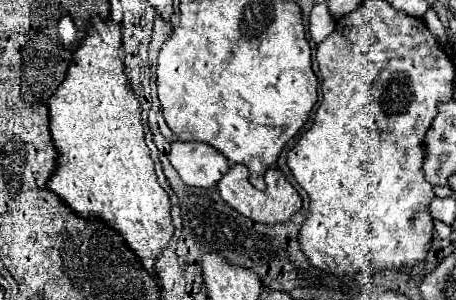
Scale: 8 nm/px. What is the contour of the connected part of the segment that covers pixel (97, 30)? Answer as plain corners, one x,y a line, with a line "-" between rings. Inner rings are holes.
91,16
87,36
73,52
67,76
47,104
51,142
57,148
55,170
47,182
47,188
55,196
59,196
61,202
67,204
77,216
85,220
101,220
117,234
121,234
125,244
129,244
141,264
147,266
147,272
153,274
155,262
173,238
175,226
171,222
171,200
157,182
153,160
143,138
141,102
125,74
119,54
120,47
121,28
111,18
103,20
101,16

